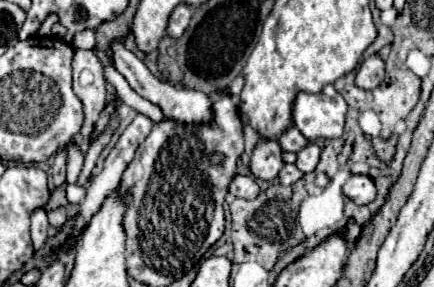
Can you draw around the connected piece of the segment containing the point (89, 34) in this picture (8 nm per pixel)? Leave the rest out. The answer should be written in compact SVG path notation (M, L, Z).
M84 29L80 33L74 33L72 47L74 49L94 49L96 45L96 31L94 29Z

